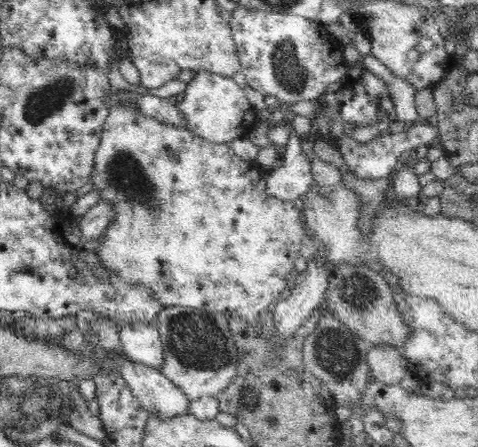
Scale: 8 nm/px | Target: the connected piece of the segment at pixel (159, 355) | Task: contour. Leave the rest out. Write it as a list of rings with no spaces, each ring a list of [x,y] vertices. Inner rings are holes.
[[[121,324],[120,353],[138,364],[160,371],[164,364],[164,346],[155,324]]]

